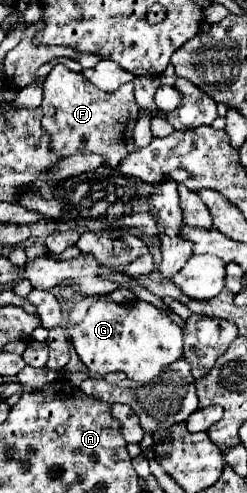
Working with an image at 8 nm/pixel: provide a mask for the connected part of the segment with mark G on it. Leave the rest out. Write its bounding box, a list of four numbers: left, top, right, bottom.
[64,300,184,380]

